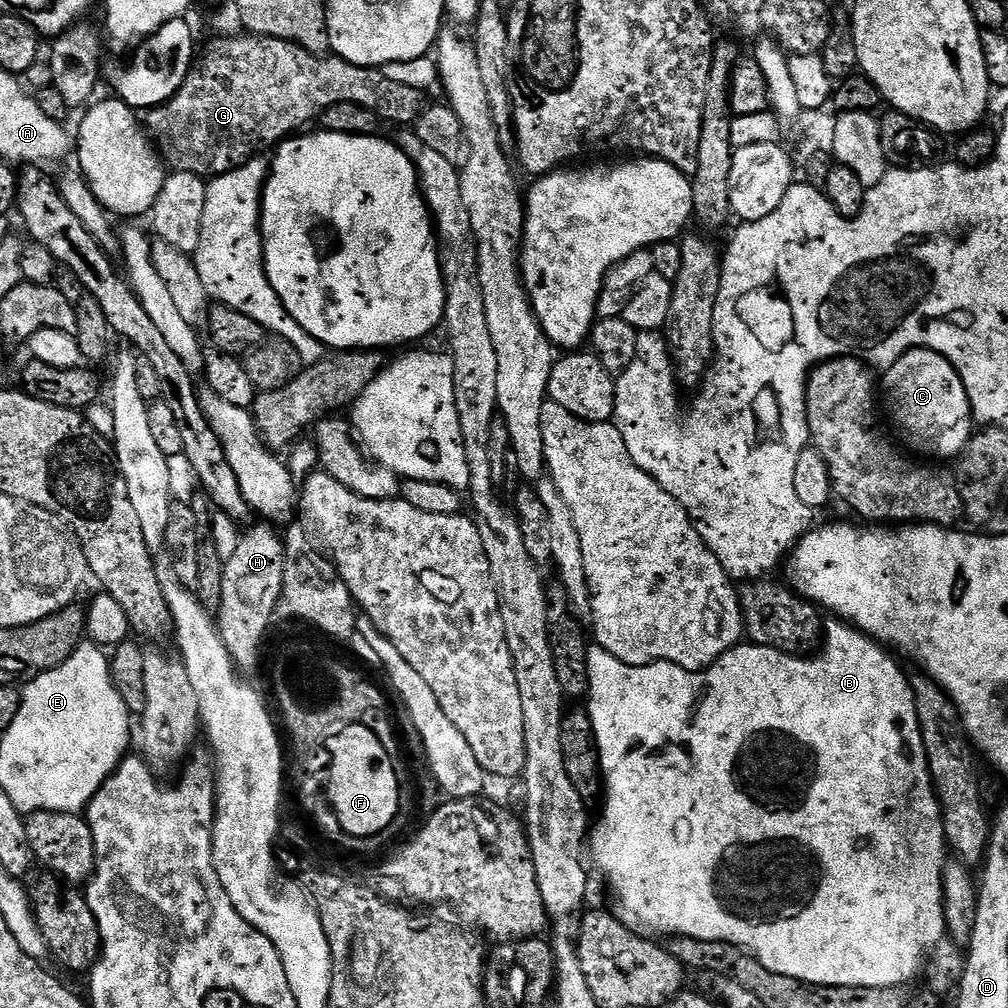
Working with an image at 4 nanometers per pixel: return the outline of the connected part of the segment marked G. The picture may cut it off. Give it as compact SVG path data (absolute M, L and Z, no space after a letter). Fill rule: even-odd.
M241 34L216 38L201 56L199 53L188 71L186 82L182 82L174 98L157 108L147 109L146 131L172 172L211 178L233 172L253 156L275 149L293 134L304 130L299 128L306 127L311 120L313 123L330 106L338 106L338 102L354 102L354 106L376 113L381 121L400 124L396 126L412 126L424 113L424 96L419 88L390 82L381 69L351 64L335 54L315 56L302 46L277 37Z

